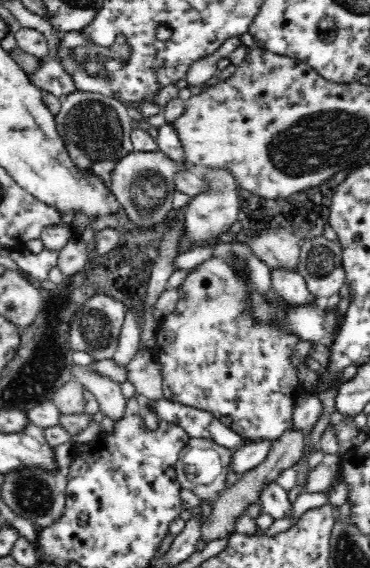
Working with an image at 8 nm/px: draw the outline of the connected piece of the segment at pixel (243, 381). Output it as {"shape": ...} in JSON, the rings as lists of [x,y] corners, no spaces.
{"shape":[[[232,237],[218,240],[216,245],[215,257],[202,262],[180,286],[182,297],[174,311],[159,322],[154,346],[148,351],[159,364],[163,393],[170,402],[211,412],[218,421],[250,439],[250,442],[277,438],[292,429],[293,408],[301,394],[297,372],[290,363],[290,356],[301,341],[293,334],[277,330],[275,326],[257,324],[247,312],[250,290],[260,290],[272,301],[280,297],[272,288],[269,266],[252,254],[249,246]]]}

